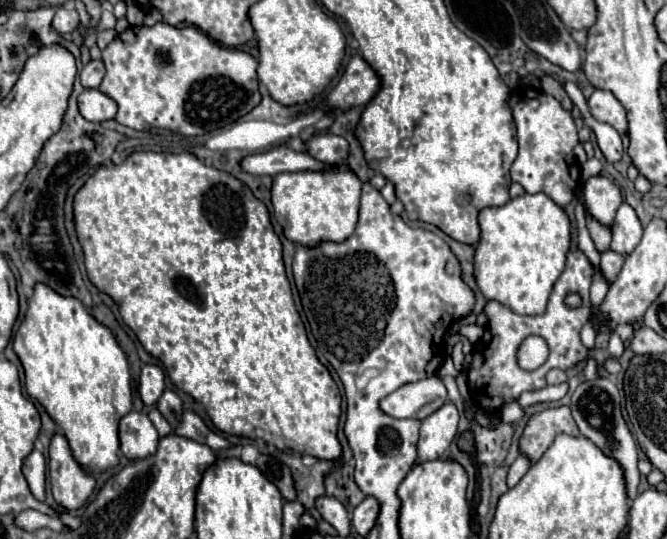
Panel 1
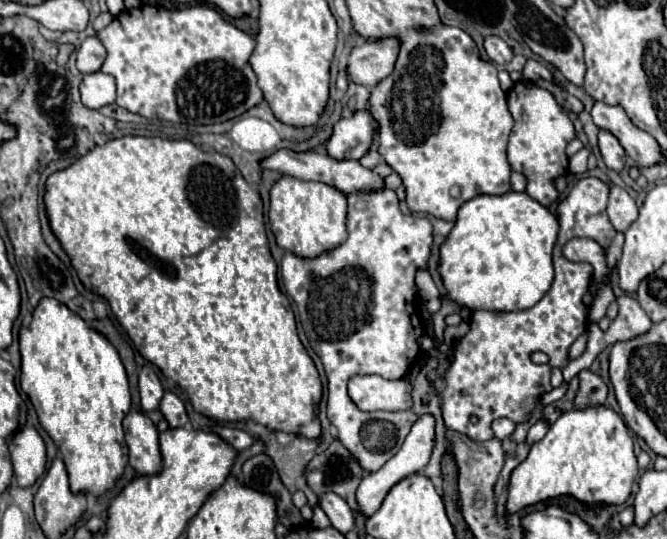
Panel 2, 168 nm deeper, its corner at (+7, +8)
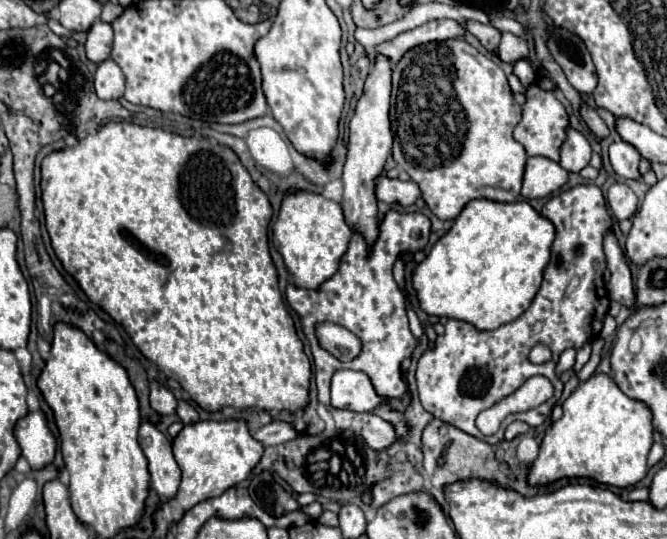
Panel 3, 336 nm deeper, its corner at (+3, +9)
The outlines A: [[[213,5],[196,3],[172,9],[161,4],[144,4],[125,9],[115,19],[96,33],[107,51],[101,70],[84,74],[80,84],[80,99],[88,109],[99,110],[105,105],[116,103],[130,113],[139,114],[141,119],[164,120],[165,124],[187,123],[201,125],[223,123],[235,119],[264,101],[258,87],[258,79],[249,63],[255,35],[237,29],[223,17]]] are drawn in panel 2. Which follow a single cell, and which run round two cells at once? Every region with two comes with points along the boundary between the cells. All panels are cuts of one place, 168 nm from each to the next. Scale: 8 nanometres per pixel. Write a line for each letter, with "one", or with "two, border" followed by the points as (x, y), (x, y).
A: two, border (100, 70), (107, 72), (114, 79), (116, 102)

